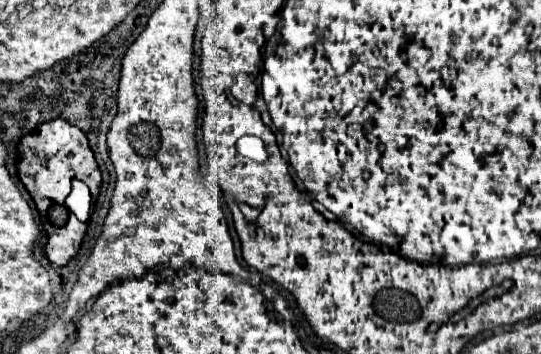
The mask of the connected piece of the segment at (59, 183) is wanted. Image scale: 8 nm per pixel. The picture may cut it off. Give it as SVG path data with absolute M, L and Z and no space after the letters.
M61 118L43 122L33 132L25 134L17 146L17 160L19 160L17 176L23 182L23 186L27 188L27 192L31 194L31 198L43 218L45 232L51 230L51 224L47 222L47 210L53 204L63 204L63 200L71 192L73 178L79 178L81 182L85 182L89 186L93 198L99 194L101 172L99 172L99 166L95 162L95 156L89 148L85 134Z

